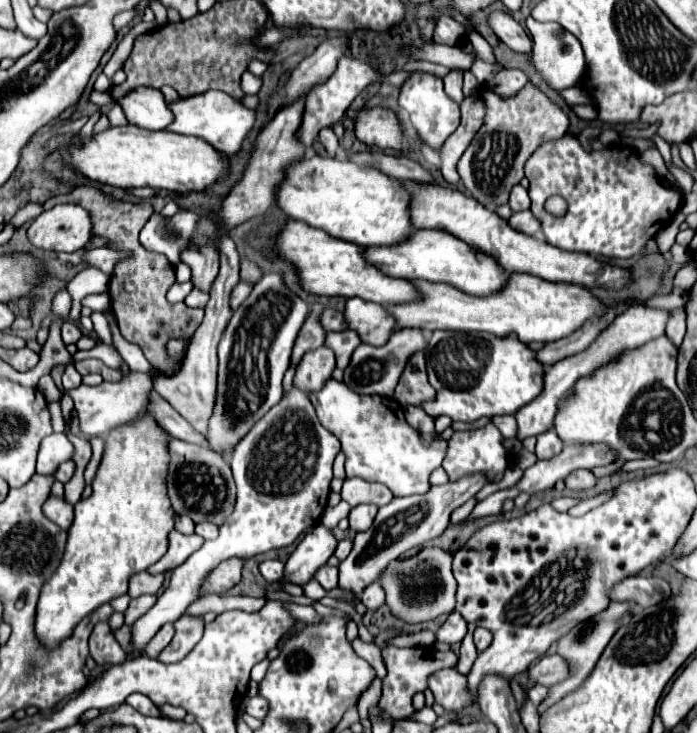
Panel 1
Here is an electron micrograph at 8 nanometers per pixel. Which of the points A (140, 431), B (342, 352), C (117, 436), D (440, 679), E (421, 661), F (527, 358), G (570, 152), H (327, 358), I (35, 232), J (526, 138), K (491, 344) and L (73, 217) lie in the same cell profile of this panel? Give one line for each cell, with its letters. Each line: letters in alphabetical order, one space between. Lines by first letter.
A C
B
D
E
F K
G
H
I L
J

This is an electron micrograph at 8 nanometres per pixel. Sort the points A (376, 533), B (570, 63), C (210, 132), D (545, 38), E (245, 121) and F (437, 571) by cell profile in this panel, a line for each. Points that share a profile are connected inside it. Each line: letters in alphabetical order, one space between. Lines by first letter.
A
B D
C E
F

